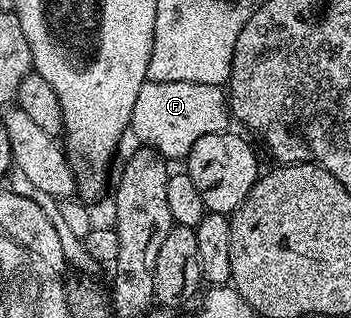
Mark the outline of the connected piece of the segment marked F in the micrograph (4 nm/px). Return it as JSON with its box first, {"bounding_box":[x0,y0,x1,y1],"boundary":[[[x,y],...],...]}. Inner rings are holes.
{"bounding_box":[130,80,231,160],"boundary":[[[146,80],[135,100],[135,108],[132,109],[130,127],[132,133],[143,142],[144,145],[156,150],[167,160],[173,158],[184,159],[188,157],[194,142],[202,136],[224,133],[231,123],[231,111],[228,106],[226,91],[217,85],[191,84],[190,81],[161,81]]]}

